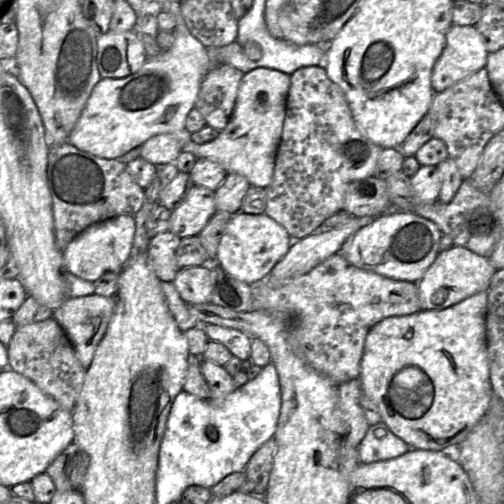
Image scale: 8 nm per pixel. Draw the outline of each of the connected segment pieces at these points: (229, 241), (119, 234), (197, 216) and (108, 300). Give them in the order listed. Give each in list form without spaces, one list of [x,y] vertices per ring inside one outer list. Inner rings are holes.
[[[240,211],[230,217],[225,227],[215,264],[233,278],[254,285],[288,253],[293,241],[286,229],[265,213],[247,214]]]
[[[121,215],[87,227],[62,251],[65,271],[90,282],[105,272],[121,272],[132,256],[134,234],[133,216]]]
[[[194,185],[186,199],[171,212],[169,231],[181,239],[197,236],[216,212],[214,192]]]
[[[89,295],[67,298],[53,310],[52,318],[63,328],[70,340],[77,358],[84,368],[91,364],[95,350],[103,338],[115,309],[115,298],[100,295]]]

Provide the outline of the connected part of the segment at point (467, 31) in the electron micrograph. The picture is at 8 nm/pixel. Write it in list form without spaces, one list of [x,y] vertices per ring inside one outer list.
[[[455,25],[446,35],[446,45],[432,70],[431,86],[440,93],[486,67],[488,51],[472,25]]]

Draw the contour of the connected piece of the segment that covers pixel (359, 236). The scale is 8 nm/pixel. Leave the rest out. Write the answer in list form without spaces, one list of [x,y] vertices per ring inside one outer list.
[[[394,211],[375,217],[343,246],[340,253],[355,267],[393,280],[417,283],[433,264],[439,252],[442,231],[413,212]]]

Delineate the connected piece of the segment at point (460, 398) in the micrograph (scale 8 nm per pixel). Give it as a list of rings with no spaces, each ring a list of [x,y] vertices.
[[[488,290],[481,291],[442,310],[420,310],[410,315],[387,317],[373,326],[366,336],[359,374],[362,393],[376,403],[380,410],[382,421],[393,434],[406,442],[411,449],[441,451],[451,445],[459,445],[490,407],[494,393],[490,382],[487,353],[487,295]]]

